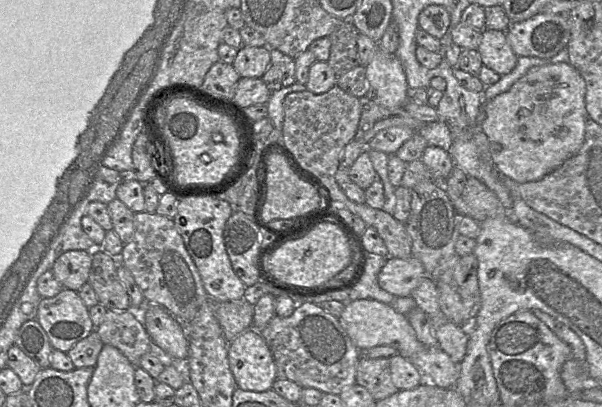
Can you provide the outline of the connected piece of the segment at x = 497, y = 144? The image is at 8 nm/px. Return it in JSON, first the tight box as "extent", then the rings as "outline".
{"extent":[480,63,586,183],"outline":[[[569,63],[535,66],[511,88],[489,101],[480,113],[480,127],[491,142],[496,169],[517,183],[539,180],[581,149],[585,138],[586,84]]]}

